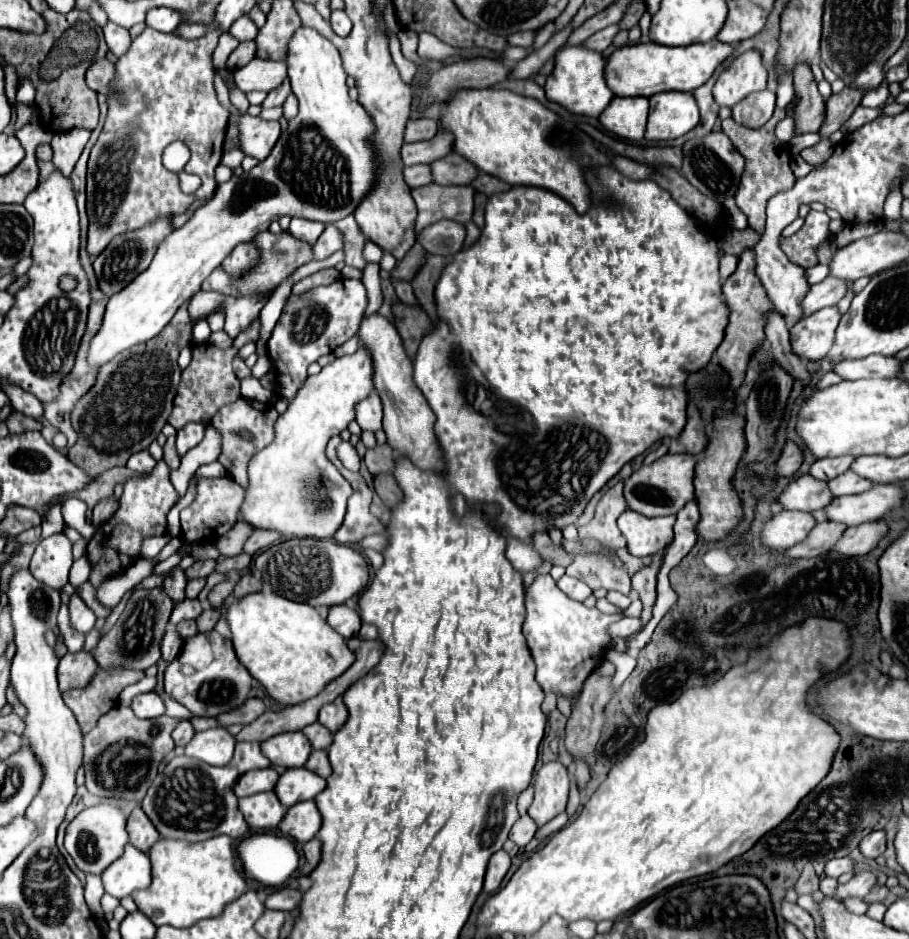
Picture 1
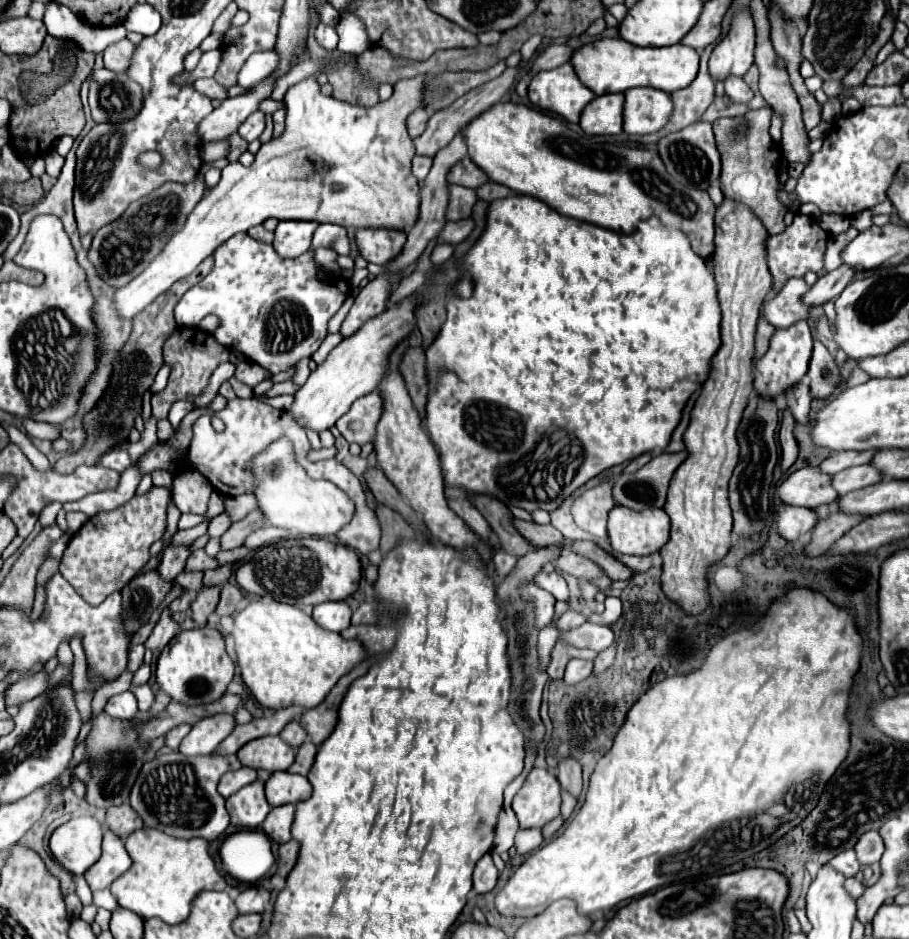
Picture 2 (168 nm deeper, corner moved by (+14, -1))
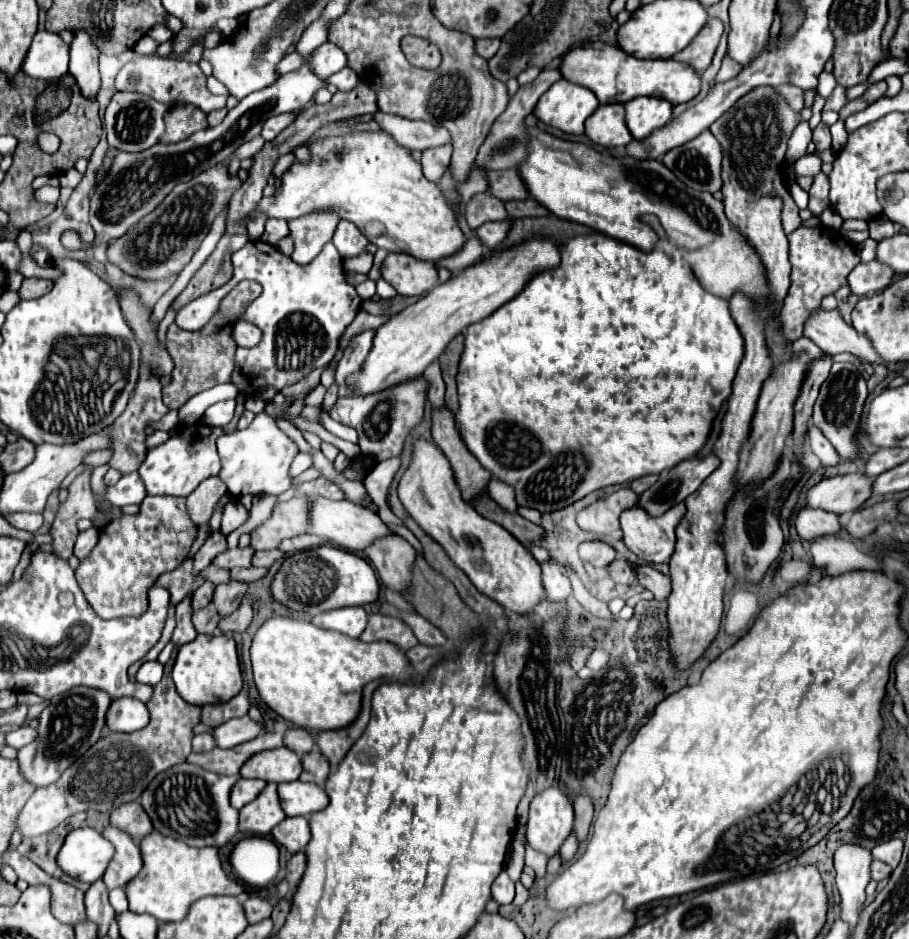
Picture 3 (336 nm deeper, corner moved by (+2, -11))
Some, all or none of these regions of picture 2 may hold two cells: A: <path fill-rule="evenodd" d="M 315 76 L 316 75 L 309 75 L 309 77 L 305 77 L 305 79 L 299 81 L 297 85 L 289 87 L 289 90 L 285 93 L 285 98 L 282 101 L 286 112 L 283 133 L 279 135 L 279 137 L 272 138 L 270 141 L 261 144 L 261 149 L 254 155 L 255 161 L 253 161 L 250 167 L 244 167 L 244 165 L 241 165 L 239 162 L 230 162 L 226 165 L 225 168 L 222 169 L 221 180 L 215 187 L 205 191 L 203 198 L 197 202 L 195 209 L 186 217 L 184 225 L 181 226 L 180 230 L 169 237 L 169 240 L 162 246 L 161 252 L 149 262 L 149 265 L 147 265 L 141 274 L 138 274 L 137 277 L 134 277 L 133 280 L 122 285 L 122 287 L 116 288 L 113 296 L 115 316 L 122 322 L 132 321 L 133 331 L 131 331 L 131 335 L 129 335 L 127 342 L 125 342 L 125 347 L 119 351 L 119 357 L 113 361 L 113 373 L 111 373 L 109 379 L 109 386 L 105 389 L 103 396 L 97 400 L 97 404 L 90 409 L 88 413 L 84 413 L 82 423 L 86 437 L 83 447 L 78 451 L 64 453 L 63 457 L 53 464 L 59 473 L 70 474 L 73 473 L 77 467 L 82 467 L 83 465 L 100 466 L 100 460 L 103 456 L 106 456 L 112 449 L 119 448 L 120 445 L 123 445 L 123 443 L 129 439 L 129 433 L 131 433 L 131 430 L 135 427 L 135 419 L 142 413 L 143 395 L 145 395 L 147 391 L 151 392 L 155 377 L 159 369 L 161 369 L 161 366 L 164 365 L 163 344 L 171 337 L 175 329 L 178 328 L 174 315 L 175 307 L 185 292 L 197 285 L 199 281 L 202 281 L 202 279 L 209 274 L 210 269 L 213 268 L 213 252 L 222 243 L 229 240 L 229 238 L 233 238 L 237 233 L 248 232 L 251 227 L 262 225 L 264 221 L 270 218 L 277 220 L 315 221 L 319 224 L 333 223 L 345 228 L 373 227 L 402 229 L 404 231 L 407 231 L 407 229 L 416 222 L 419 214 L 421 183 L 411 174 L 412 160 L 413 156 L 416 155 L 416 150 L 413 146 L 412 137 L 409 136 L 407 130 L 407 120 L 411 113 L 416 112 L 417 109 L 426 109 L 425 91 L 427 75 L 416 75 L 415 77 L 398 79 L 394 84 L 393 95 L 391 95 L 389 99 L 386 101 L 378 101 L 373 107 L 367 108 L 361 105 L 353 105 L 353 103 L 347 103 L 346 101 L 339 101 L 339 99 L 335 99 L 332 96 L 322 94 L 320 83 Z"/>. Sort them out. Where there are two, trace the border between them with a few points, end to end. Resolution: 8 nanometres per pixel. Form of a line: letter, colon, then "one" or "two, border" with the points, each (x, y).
A: two, border (211, 256), (207, 256), (190, 274), (178, 280), (167, 291), (163, 292), (133, 322)

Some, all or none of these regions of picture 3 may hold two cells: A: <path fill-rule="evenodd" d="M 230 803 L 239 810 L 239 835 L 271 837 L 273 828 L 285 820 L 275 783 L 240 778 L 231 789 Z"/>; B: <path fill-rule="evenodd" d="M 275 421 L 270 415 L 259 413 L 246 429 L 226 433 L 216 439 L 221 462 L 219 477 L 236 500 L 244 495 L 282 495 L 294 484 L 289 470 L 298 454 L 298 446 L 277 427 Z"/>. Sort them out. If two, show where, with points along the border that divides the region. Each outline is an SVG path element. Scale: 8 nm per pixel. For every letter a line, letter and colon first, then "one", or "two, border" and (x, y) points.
A: two, border (267, 783), (254, 799), (245, 804), (240, 810)
B: one

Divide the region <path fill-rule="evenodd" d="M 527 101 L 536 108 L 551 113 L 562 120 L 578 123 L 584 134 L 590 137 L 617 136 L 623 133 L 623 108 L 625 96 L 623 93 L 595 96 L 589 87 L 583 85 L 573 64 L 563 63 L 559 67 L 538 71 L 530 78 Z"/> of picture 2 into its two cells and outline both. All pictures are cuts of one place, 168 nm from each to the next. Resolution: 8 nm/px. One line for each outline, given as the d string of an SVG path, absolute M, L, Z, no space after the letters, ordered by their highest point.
M571 62L538 71L530 80L527 101L573 124L580 123L582 109L595 98L595 93L581 83Z
M623 93L595 96L591 103L582 109L580 128L590 137L617 136L623 133Z

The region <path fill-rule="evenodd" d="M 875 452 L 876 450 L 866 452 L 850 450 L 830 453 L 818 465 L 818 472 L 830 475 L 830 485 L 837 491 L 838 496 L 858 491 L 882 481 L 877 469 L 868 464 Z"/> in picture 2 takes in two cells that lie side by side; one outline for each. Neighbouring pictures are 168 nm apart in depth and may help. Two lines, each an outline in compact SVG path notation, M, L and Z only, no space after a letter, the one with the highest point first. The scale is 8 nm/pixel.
M850 450L830 453L830 455L828 455L826 459L823 459L821 464L818 465L818 472L833 476L834 473L839 473L844 469L849 469L849 467L868 464L868 461L873 457L875 452L876 450L866 452L854 452Z
M870 464L849 467L849 469L844 469L830 476L830 485L837 491L838 496L869 487L879 481L882 481L882 476Z

